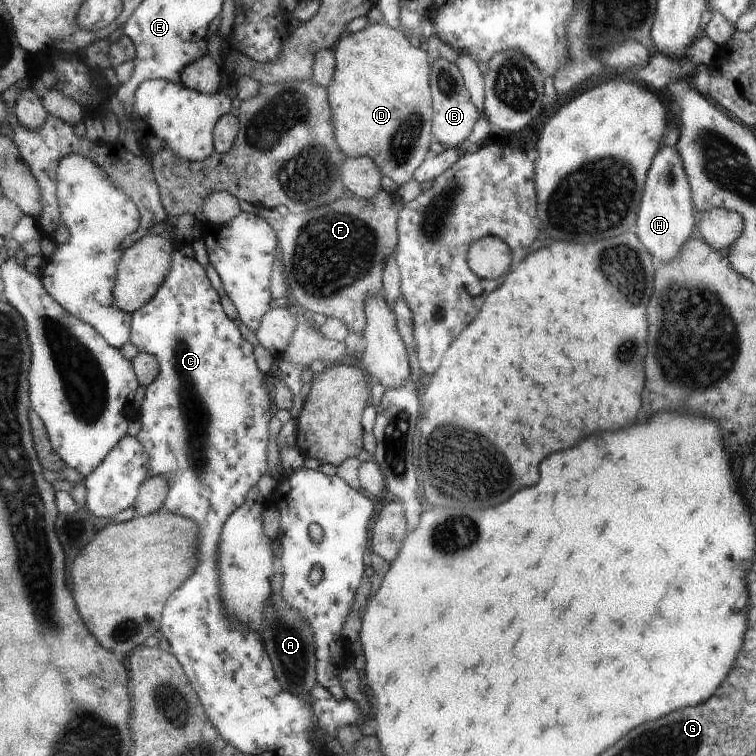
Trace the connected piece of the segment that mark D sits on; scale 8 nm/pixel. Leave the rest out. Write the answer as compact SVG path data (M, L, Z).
M384 22L377 24L369 24L365 30L359 33L346 34L335 47L335 77L331 82L328 92L328 102L333 110L333 128L336 130L336 140L337 144L340 145L343 153L350 158L359 157L370 157L377 168L383 175L389 176L398 186L403 186L407 184L409 180L414 180L415 172L417 168L421 167L421 164L425 163L430 155L429 148L431 148L431 142L435 141L434 131L433 131L433 120L434 120L434 110L433 110L433 98L432 98L432 85L430 82L430 76L432 72L433 61L429 57L429 54L425 50L421 50L419 47L419 42L414 40L414 35L410 34L403 27L391 28L387 26Z

